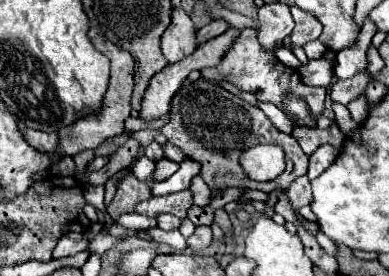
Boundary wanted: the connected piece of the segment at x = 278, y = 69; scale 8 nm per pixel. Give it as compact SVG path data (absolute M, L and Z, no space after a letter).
M243 29L239 39L235 41L235 47L231 47L231 51L227 51L227 55L215 65L215 67L205 67L199 71L201 79L217 83L217 81L229 81L231 85L235 85L237 89L251 93L257 97L257 101L265 101L265 103L273 103L277 107L281 107L283 95L287 93L299 93L305 97L305 101L309 103L309 109L315 117L321 115L323 111L323 101L325 101L325 87L313 87L303 85L299 81L297 71L293 68L285 66L281 63L275 53L265 51L261 47L261 43L257 41L257 33L253 29Z

